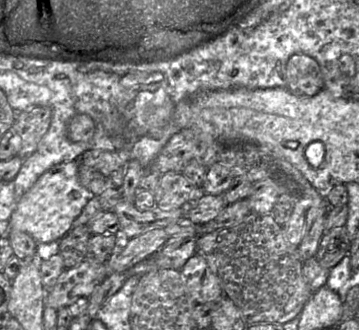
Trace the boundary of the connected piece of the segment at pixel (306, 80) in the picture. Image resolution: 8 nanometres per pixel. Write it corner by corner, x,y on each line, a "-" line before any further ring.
305,54
292,55
285,67
286,89
297,97
312,97
324,88
316,60

